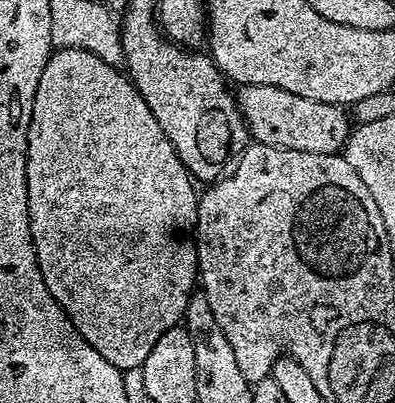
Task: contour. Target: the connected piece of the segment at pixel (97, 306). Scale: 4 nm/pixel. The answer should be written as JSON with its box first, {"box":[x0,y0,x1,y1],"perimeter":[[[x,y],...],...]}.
{"box":[27,48,199,371],"perimeter":[[[83,48],[54,49],[47,60],[47,68],[39,76],[39,88],[35,88],[35,100],[29,125],[29,143],[27,144],[27,204],[29,205],[29,223],[31,236],[35,244],[35,256],[39,260],[39,272],[43,272],[43,284],[47,284],[47,292],[55,296],[55,300],[67,312],[71,324],[115,368],[126,371],[142,366],[155,348],[155,340],[163,336],[172,326],[184,319],[189,297],[195,293],[199,282],[197,273],[197,243],[191,233],[197,229],[198,187],[189,170],[179,160],[171,140],[163,136],[163,128],[159,128],[159,120],[151,116],[151,108],[139,96],[139,92],[128,77],[118,67],[107,64],[107,60],[99,60],[93,52]]]}

